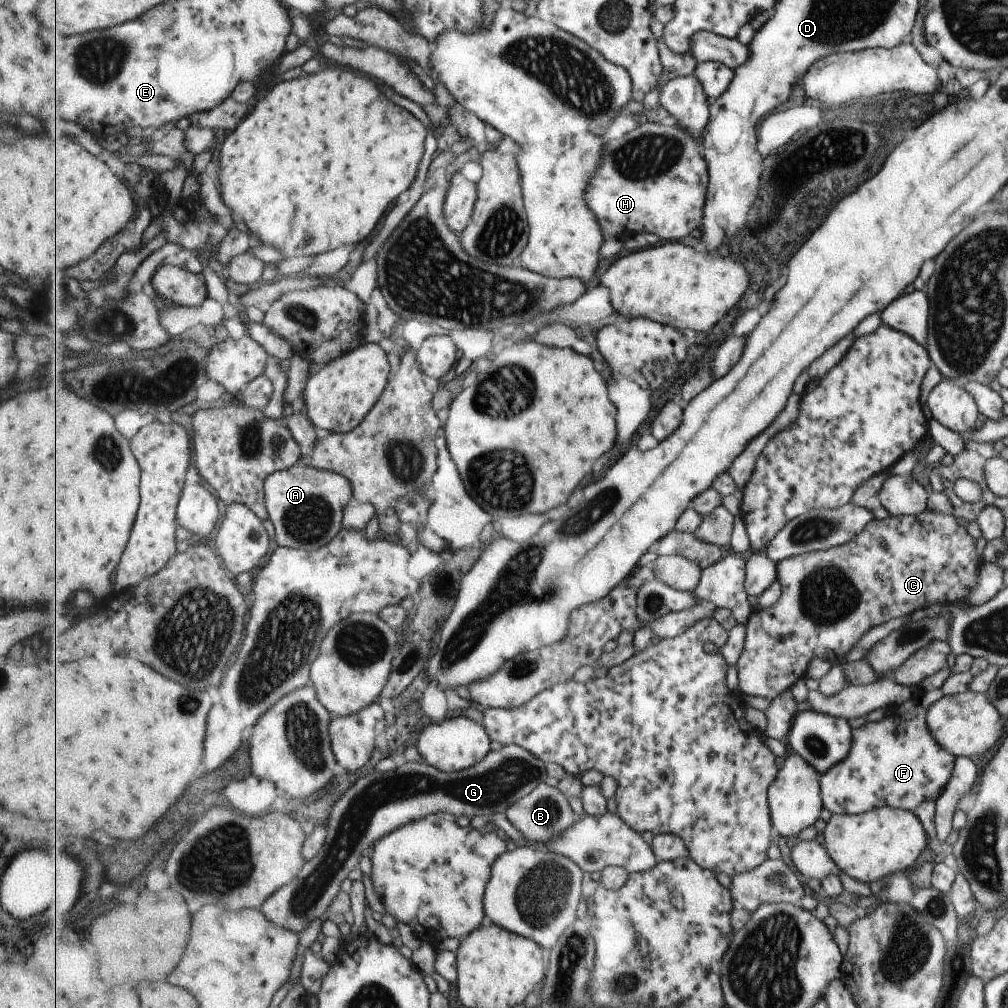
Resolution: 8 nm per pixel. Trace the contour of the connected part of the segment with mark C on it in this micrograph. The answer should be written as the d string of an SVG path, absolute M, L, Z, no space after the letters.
M933 511L890 516L885 520L870 520L855 538L844 545L781 561L778 564L781 597L770 607L755 610L746 624L744 649L735 666L740 692L772 701L789 691L799 678L806 676L805 670L811 660L836 659L841 664L845 653L861 635L891 618L907 617L931 604L941 604L954 616L959 608L967 606L965 600L976 586L980 567L974 538L965 529L955 522L954 516Z

